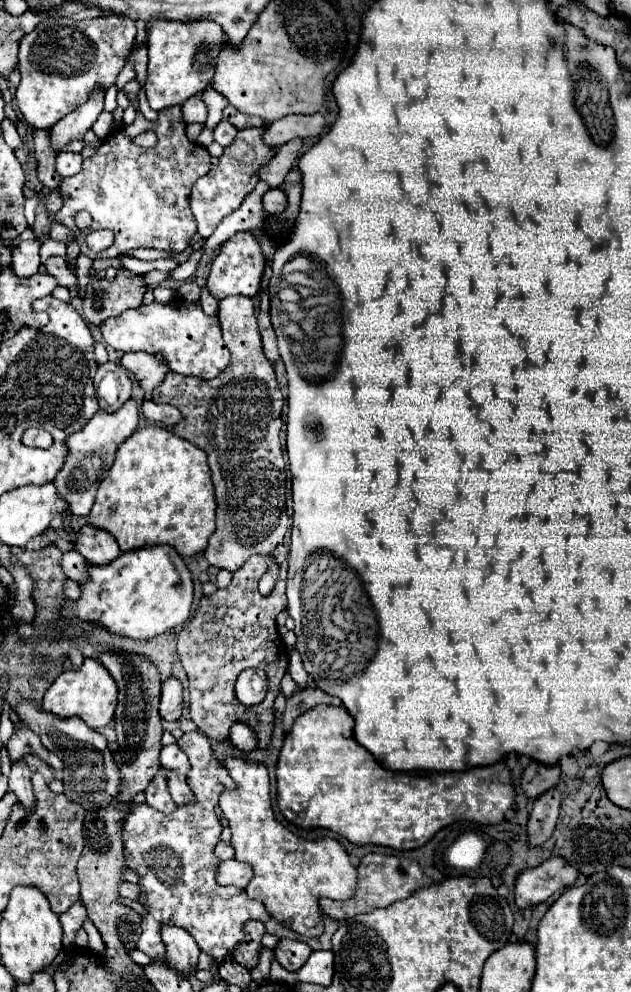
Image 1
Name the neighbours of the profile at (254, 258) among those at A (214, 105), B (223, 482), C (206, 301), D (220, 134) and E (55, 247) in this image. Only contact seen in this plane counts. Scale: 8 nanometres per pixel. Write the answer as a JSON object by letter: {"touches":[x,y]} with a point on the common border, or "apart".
{"A":"apart","B":{"touches":[236,295]},"C":{"touches":[210,292]},"D":"apart","E":"apart"}

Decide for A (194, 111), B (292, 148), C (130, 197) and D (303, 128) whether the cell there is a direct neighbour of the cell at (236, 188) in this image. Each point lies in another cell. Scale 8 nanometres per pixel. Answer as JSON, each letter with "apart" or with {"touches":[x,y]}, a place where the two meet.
{"A":"apart","B":{"touches":[265,165]},"C":{"touches":[188,198]},"D":{"touches":[263,139]}}

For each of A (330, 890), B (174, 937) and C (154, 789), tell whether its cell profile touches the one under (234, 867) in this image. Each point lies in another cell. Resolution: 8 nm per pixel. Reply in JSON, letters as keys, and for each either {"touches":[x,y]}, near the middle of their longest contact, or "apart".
{"A":{"touches":[247,864]},"B":"apart","C":"apart"}

